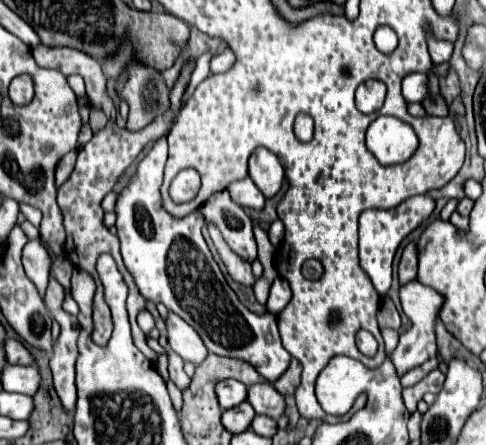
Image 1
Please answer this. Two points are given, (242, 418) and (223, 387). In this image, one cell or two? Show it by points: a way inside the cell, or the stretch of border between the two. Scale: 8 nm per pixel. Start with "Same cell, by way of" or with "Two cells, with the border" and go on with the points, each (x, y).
Two cells, with the border (223, 410), (232, 409), (232, 407), (237, 407), (240, 403), (244, 403), (244, 401), (248, 400)

